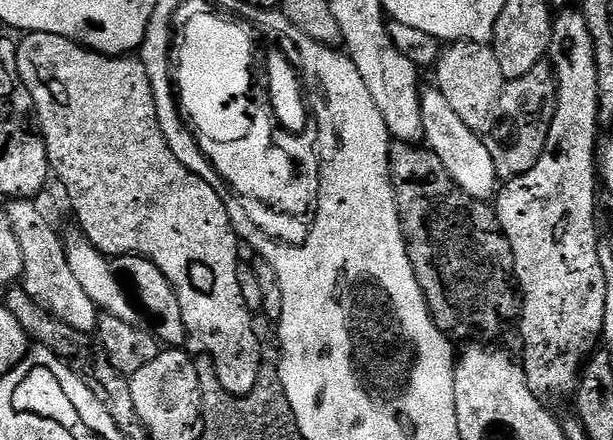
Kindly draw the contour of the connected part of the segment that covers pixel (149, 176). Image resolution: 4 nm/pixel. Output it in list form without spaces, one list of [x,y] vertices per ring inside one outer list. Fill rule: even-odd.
[[[47,32],[38,34],[26,33],[22,42],[16,43],[17,63],[19,64],[19,76],[23,84],[31,92],[33,97],[33,112],[36,125],[39,127],[41,138],[47,148],[50,171],[61,181],[69,202],[73,205],[73,214],[77,217],[76,225],[79,227],[85,239],[91,245],[100,250],[106,256],[118,254],[138,254],[147,260],[151,260],[167,276],[167,280],[175,288],[175,296],[179,300],[179,309],[183,312],[183,324],[186,335],[193,338],[202,346],[204,353],[208,355],[213,364],[215,382],[228,394],[250,394],[255,384],[261,378],[263,367],[261,367],[261,346],[257,343],[257,334],[253,331],[254,315],[249,312],[243,302],[243,292],[236,276],[238,261],[236,258],[237,234],[233,231],[231,220],[228,218],[227,208],[224,201],[216,194],[215,190],[207,184],[206,180],[200,179],[195,172],[188,171],[183,164],[175,158],[174,153],[167,146],[167,140],[163,138],[162,129],[159,128],[158,117],[155,114],[155,101],[152,95],[151,83],[147,76],[147,69],[137,56],[114,56],[112,54],[100,54],[89,50],[86,46],[80,46],[69,38],[55,36]]]

